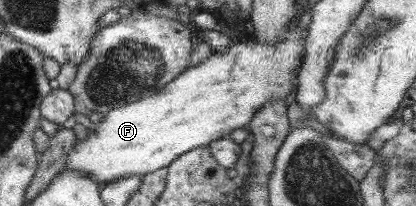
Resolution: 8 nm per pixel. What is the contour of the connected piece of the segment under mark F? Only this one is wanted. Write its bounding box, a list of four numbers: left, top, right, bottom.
[63,25,308,186]

